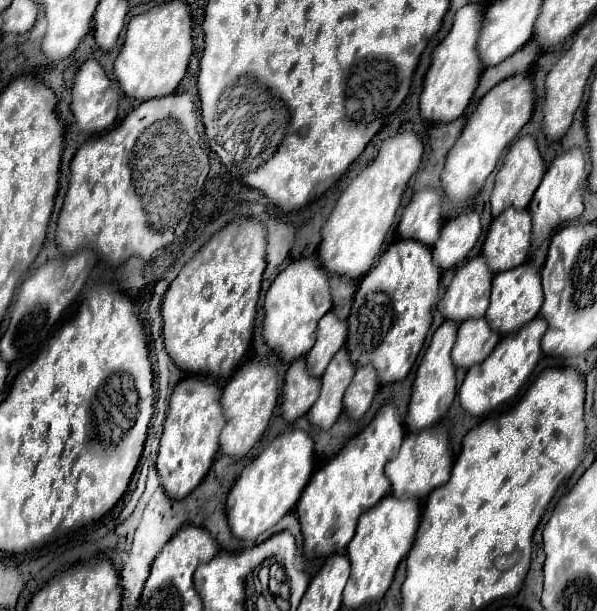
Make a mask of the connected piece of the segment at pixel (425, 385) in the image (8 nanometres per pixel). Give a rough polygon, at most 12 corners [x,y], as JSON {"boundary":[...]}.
{"boundary":[[458,324],[432,336],[418,366],[410,432],[438,424],[456,396]]}

